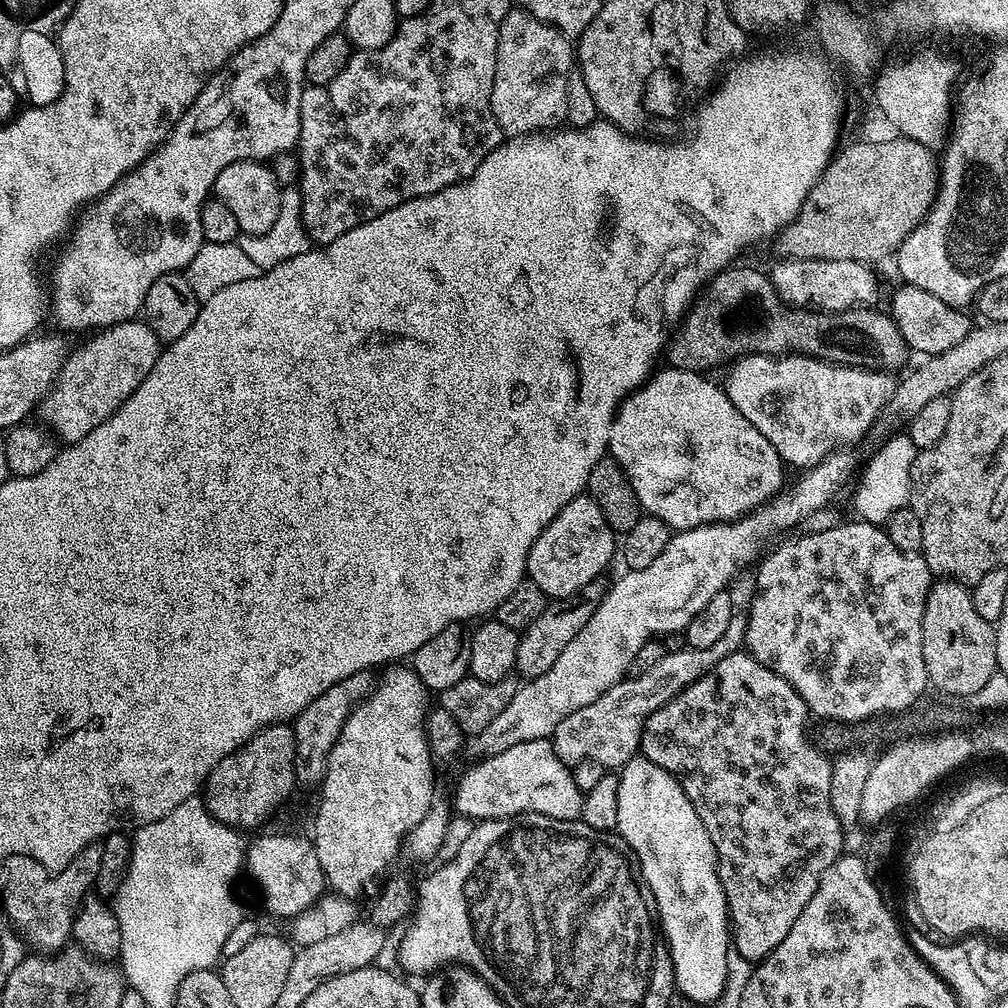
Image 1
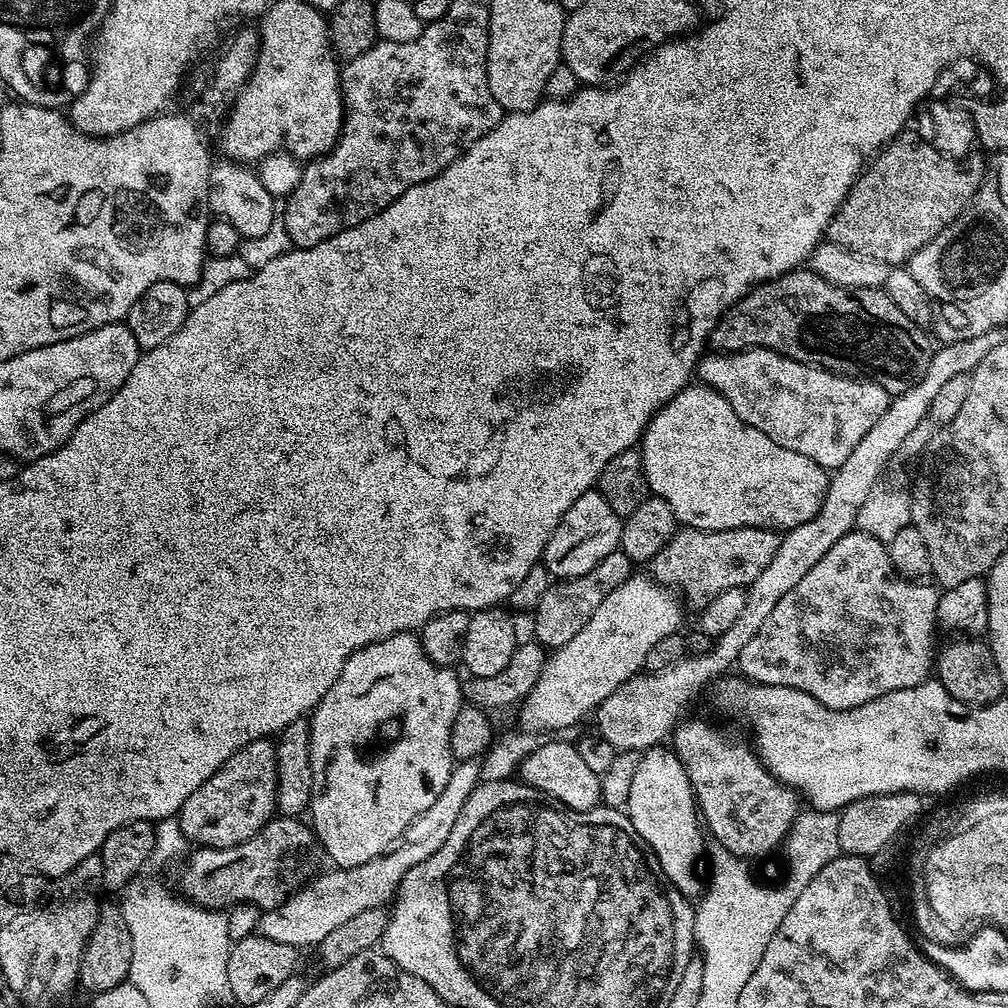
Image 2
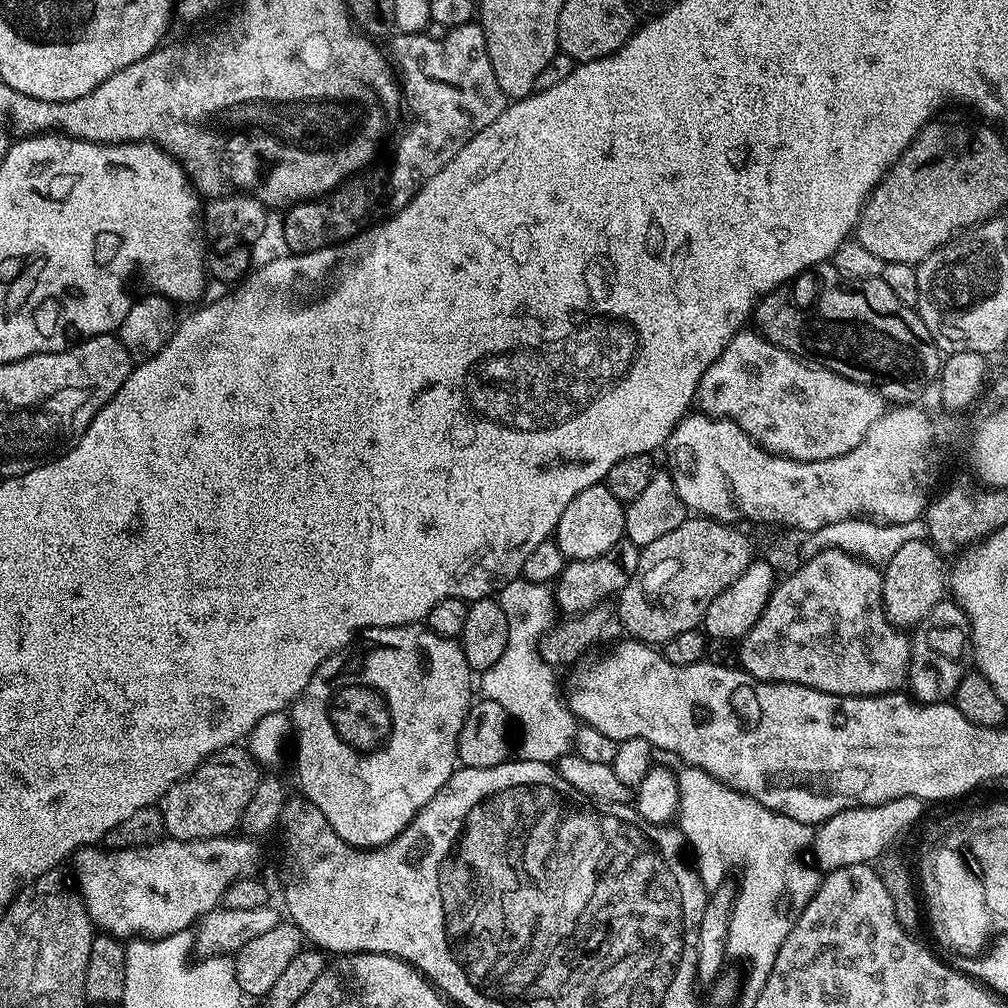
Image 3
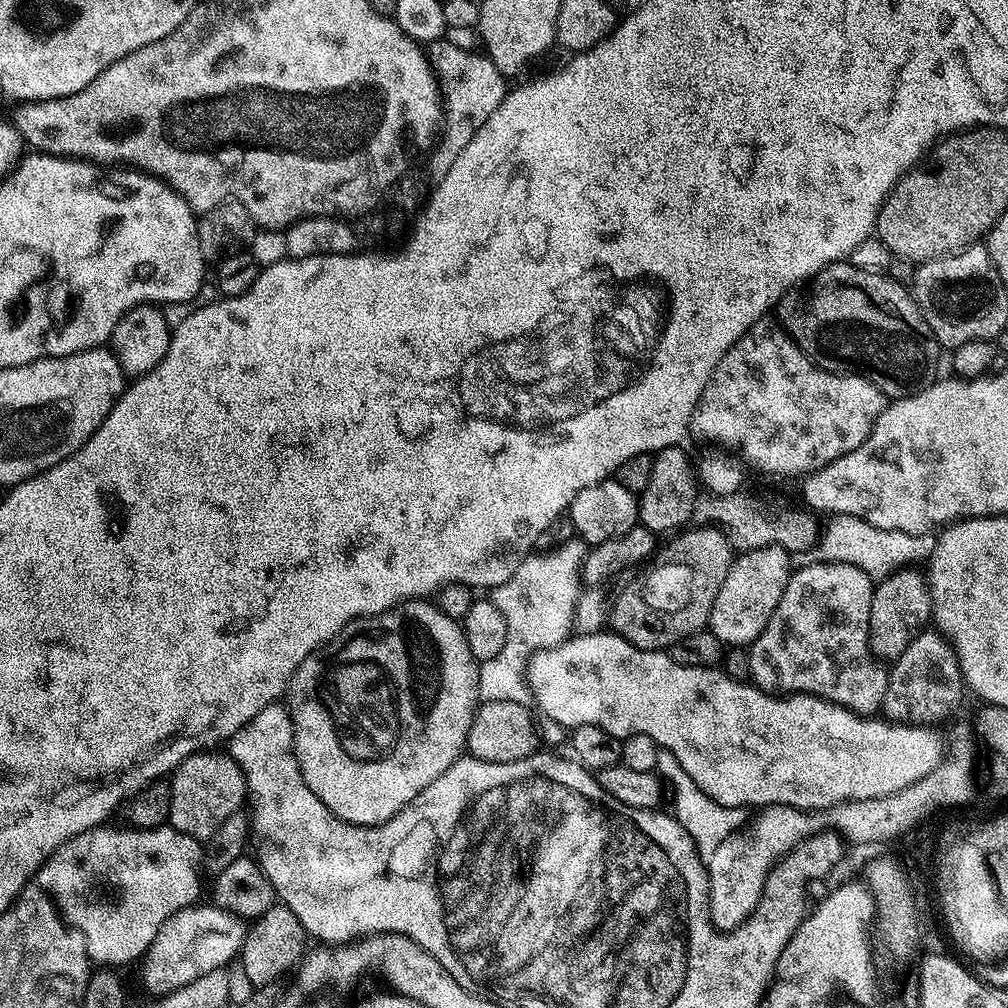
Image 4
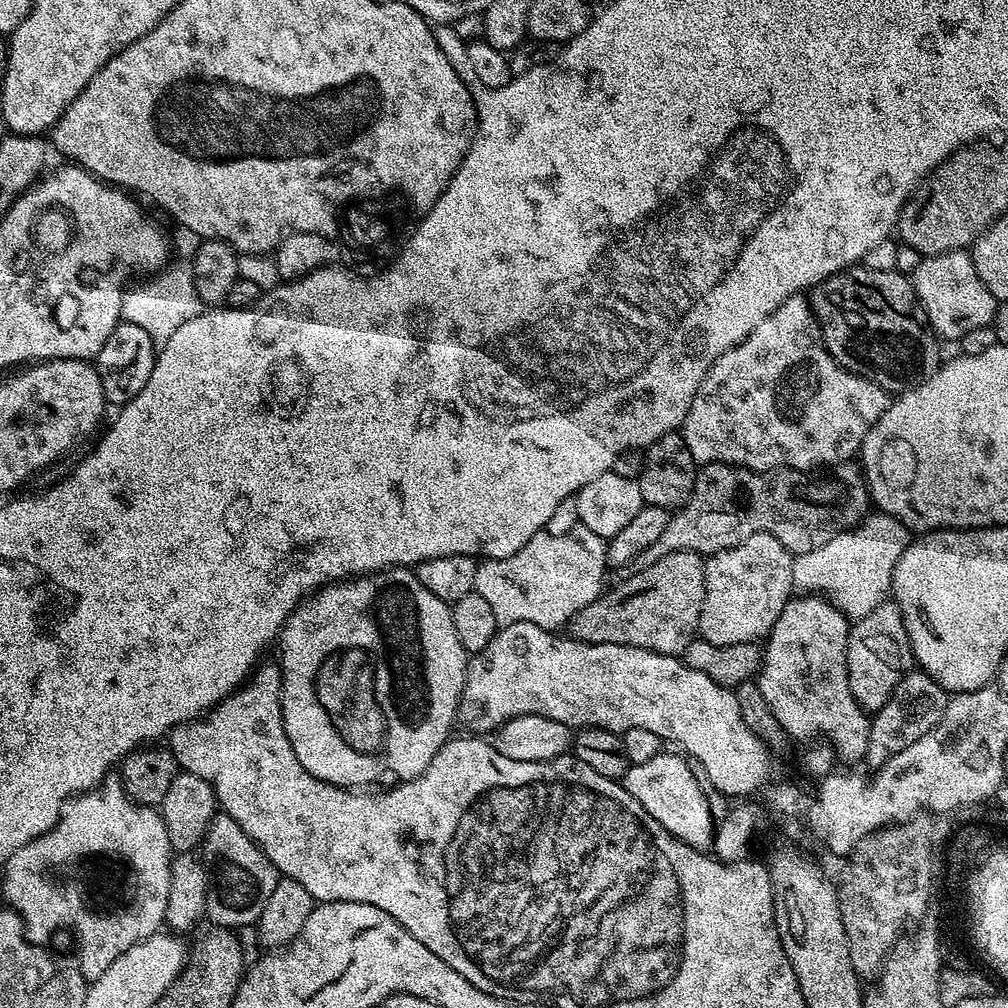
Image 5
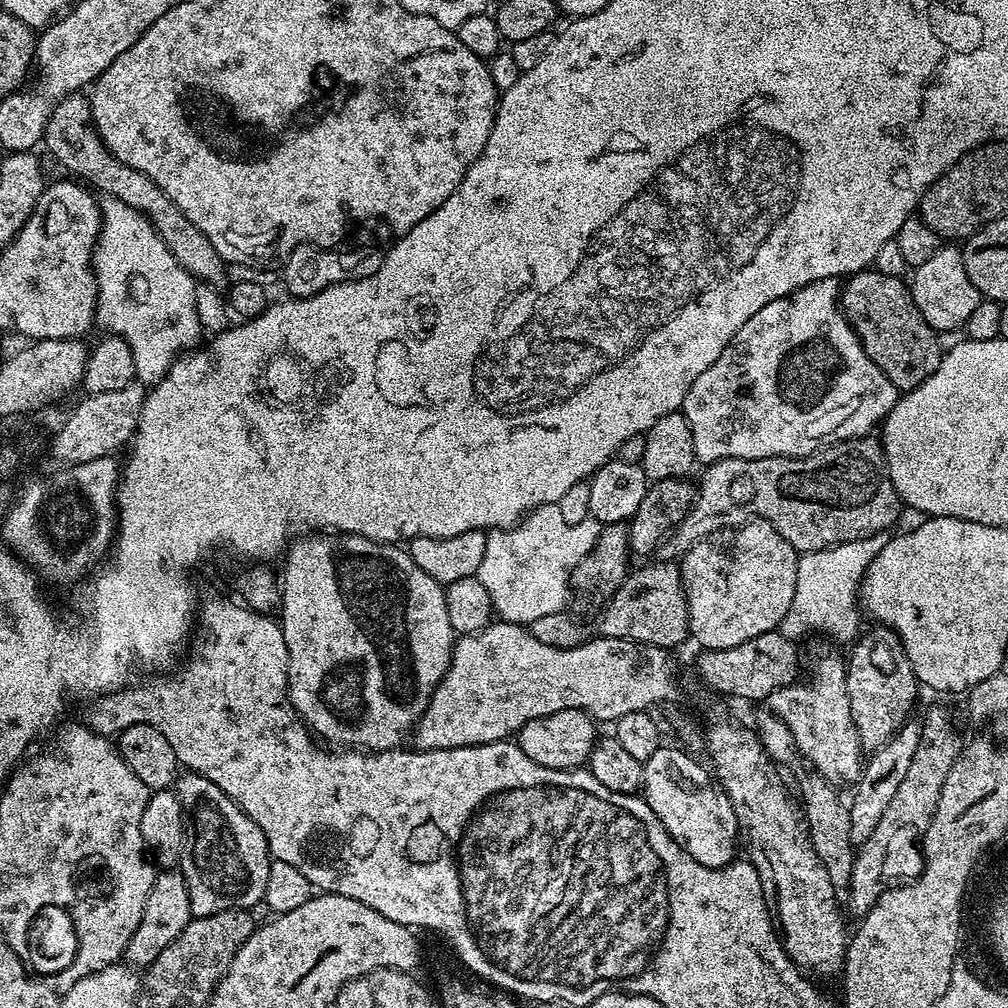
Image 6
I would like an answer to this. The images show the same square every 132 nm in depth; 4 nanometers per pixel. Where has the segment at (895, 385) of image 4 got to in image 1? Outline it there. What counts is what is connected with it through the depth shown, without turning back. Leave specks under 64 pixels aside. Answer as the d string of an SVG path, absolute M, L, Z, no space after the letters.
M729 266L718 275L712 277L707 285L700 289L695 300L692 301L687 312L684 313L678 327L671 333L670 339L666 345L666 360L673 368L680 368L683 372L699 372L701 374L711 373L711 368L716 368L719 364L727 365L729 362L735 361L741 356L783 356L785 354L803 354L806 356L814 356L817 360L827 360L830 364L847 364L849 368L875 368L882 372L895 373L896 368L900 368L907 362L910 356L908 344L903 340L899 327L892 320L887 311L875 312L875 307L851 308L845 312L821 312L819 310L809 310L806 308L798 308L791 304L785 304L781 296L776 293L776 288L772 285L771 279L767 275L764 276L756 268L736 268L737 266Z

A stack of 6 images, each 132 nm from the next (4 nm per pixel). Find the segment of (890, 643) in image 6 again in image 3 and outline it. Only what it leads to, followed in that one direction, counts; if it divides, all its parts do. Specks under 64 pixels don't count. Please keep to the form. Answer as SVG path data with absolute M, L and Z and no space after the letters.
M927 539L911 540L906 546L898 549L898 554L890 558L883 565L882 594L884 595L884 609L893 624L897 626L915 626L938 606L940 600L946 596L946 564L935 544Z

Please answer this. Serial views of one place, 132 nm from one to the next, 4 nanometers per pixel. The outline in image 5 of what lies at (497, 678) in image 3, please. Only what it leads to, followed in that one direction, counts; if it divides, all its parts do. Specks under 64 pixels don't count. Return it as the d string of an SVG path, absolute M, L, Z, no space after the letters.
M577 526L566 534L550 534L546 530L534 534L518 554L501 560L484 560L478 563L476 582L483 592L486 602L494 610L497 625L503 626L514 622L534 622L538 626L560 630L567 625L569 618L578 614L582 606L590 606L605 591L604 568L609 567L608 545L594 530Z

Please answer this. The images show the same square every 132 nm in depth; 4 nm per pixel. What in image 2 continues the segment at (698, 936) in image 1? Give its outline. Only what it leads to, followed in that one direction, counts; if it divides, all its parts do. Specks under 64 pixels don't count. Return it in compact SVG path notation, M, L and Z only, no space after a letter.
M657 746L654 748L647 749L641 755L640 761L638 762L638 770L634 773L634 783L630 785L630 798L628 799L628 807L626 809L628 817L630 818L630 822L634 826L634 830L636 831L637 837L647 847L652 851L656 856L656 861L660 863L660 869L666 874L666 878L668 879L669 885L671 887L677 888L679 892L687 896L689 898L696 898L701 895L702 892L702 880L696 877L696 855L700 852L700 828L702 832L701 823L698 821L698 807L696 805L696 798L692 794L692 783L690 782L690 778L688 777L688 772L684 768L684 764L680 761L679 756L676 755L675 752L672 751L671 747L668 746Z

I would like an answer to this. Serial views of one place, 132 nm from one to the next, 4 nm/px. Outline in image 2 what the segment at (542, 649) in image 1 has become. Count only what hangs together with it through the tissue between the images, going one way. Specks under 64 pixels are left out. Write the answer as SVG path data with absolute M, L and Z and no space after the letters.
M617 550L606 554L606 558L602 558L602 562L594 566L594 570L589 570L578 578L553 582L546 594L542 594L542 602L538 602L534 609L536 643L543 644L545 649L555 650L570 642L570 638L574 638L574 634L578 634L578 630L582 630L582 626L590 622L590 614L594 614L594 610L598 610L598 606L602 606L602 602L606 602L606 598L610 598L610 594L614 594L614 590L618 590L618 586L622 586L622 582L629 580L633 574L632 560L626 558L624 552Z

